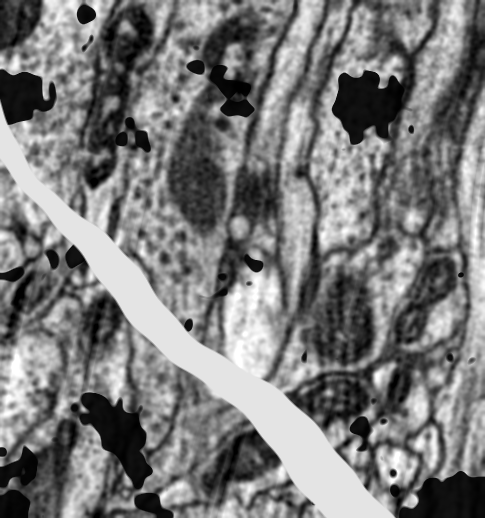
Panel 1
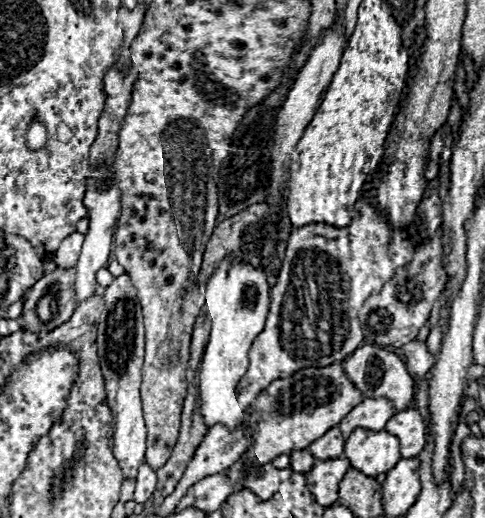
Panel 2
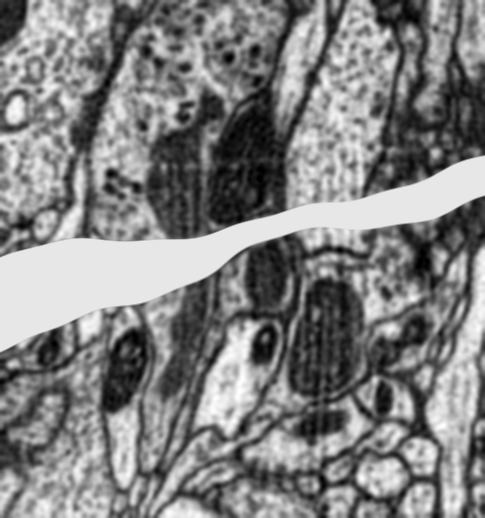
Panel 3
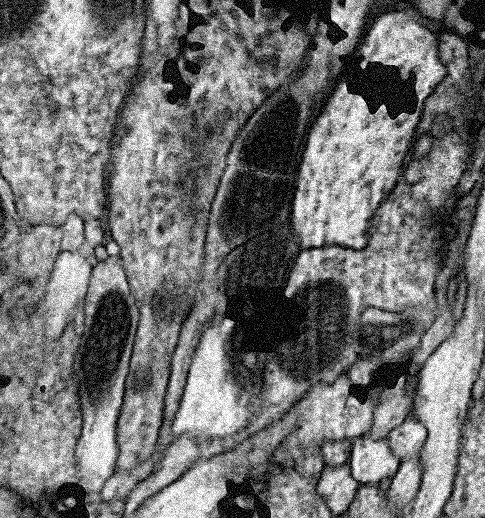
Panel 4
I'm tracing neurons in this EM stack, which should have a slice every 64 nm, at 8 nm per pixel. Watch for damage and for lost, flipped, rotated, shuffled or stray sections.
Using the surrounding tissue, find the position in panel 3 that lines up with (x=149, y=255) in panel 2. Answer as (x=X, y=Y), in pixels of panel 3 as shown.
(x=128, y=232)

